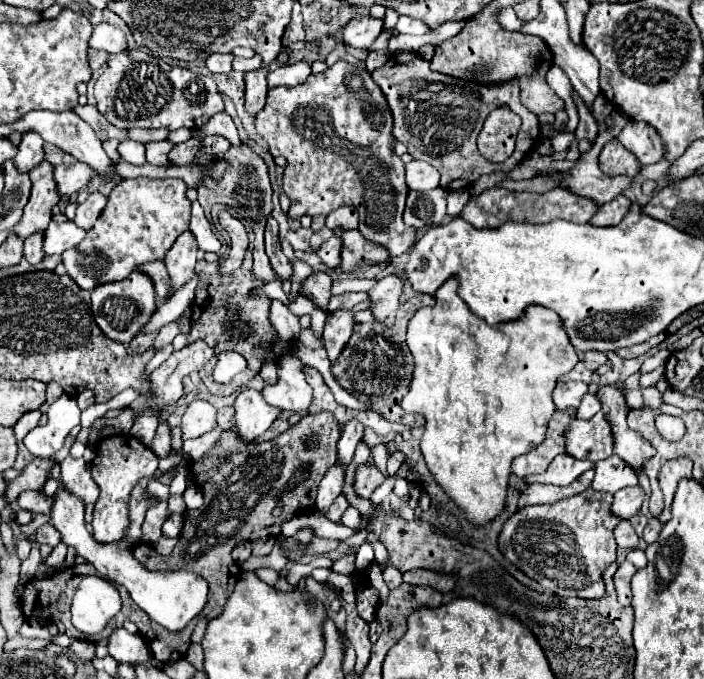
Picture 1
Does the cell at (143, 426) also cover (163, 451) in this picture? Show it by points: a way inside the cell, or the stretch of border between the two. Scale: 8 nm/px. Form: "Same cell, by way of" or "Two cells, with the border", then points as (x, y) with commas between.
Two cells, with the border (150, 447), (151, 440), (154, 438), (156, 429), (158, 428), (159, 422), (161, 420)

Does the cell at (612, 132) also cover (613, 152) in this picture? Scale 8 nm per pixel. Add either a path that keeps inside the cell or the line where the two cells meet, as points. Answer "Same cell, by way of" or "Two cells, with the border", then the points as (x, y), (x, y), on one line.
Two cells, with the border (618, 138), (612, 139), (604, 145), (604, 149), (602, 149), (599, 156), (599, 165), (601, 170), (608, 175), (627, 175), (634, 178)

